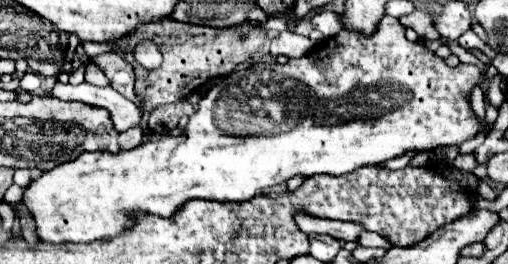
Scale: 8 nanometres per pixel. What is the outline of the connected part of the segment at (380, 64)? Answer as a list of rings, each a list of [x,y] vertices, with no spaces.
[[[385,16],[381,24],[377,24],[377,32],[373,36],[357,36],[357,32],[339,32],[337,36],[329,38],[327,44],[321,48],[313,50],[309,56],[303,56],[299,60],[289,60],[287,64],[279,64],[275,70],[255,70],[247,68],[241,72],[229,74],[219,86],[211,88],[205,92],[205,96],[199,102],[199,112],[195,112],[181,136],[171,136],[171,134],[155,134],[153,140],[139,144],[137,148],[131,150],[121,150],[117,154],[97,150],[97,152],[83,152],[79,158],[73,162],[59,164],[51,170],[45,170],[39,178],[31,180],[29,186],[25,186],[23,192],[23,204],[29,210],[33,222],[35,222],[35,232],[41,242],[47,244],[63,244],[63,242],[91,242],[99,238],[109,238],[109,236],[119,236],[133,228],[137,212],[161,216],[161,218],[171,218],[185,202],[189,200],[217,200],[217,202],[245,202],[251,200],[255,194],[261,194],[273,186],[285,184],[291,176],[315,176],[315,174],[331,174],[331,176],[343,176],[359,166],[367,164],[383,164],[389,158],[401,156],[407,150],[435,150],[439,146],[459,146],[467,138],[475,136],[475,132],[485,126],[485,122],[477,120],[477,116],[471,112],[469,102],[465,100],[465,94],[471,92],[471,88],[479,80],[479,68],[471,64],[459,64],[457,68],[451,68],[445,64],[443,58],[439,58],[435,52],[431,52],[425,44],[421,42],[409,42],[405,38],[403,26],[399,24],[397,18]]]

